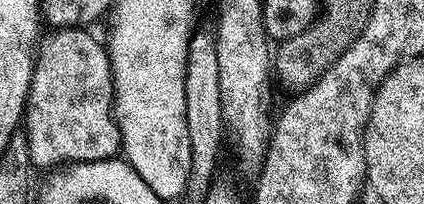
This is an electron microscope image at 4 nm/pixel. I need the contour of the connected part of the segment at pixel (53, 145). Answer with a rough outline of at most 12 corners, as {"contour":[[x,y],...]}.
{"contour":[[84,26],[40,40],[30,161],[112,159],[109,53]]}

